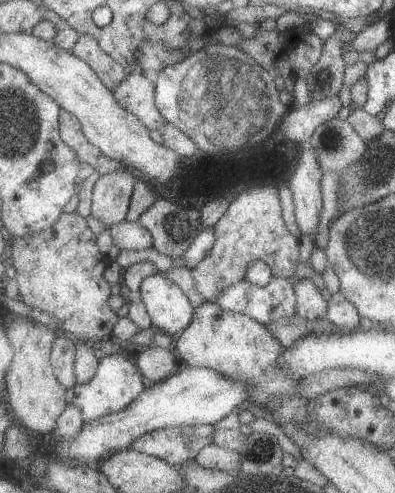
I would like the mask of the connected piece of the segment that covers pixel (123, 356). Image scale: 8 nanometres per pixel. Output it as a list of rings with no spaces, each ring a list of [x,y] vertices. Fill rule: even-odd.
[[[128,348],[101,360],[98,374],[88,384],[78,384],[69,391],[69,404],[82,409],[86,423],[127,409],[149,387],[143,370],[130,360]]]

